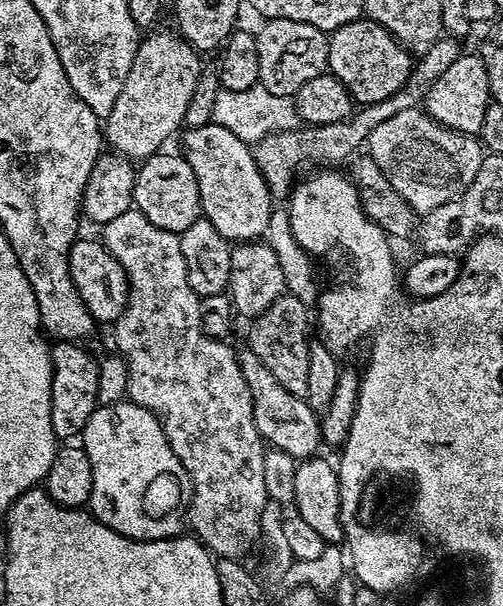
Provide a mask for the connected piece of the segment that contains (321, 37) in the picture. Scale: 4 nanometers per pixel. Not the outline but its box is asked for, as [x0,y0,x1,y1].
[256,18,329,96]

